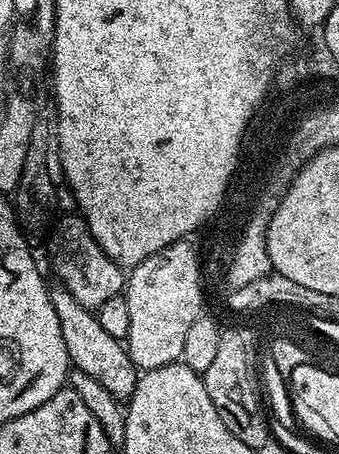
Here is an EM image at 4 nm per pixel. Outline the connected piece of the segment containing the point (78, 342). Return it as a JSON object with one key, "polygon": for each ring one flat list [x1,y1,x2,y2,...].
{"polygon":[[56,284,49,289,48,295,54,304,54,312,58,312,58,320,62,328,62,340,66,340,68,361,75,369,86,372,86,376,94,376,106,392,110,392,117,400,127,400,132,397,138,371,130,360,125,343,119,338,110,336,110,332,102,329,98,324,95,313,86,309,62,285]]}

